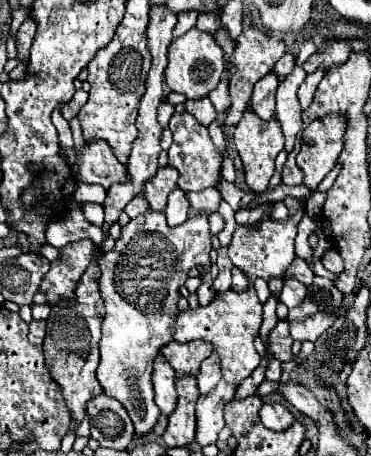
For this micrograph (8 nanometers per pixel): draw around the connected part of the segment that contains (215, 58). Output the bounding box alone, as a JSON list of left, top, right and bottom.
[165,27,225,101]

